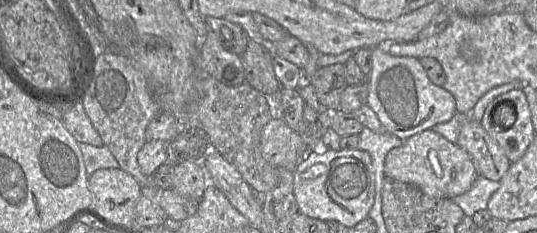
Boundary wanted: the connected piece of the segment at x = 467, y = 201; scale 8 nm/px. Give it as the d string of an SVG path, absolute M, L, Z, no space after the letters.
M478 176L472 187L465 193L452 198L464 212L471 217L479 210L487 210L488 202L500 187L499 181L492 181Z

